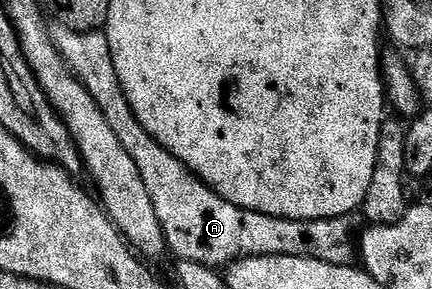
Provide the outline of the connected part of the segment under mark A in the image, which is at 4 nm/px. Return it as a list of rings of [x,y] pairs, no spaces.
[[[61,24],[55,27],[52,30],[54,47],[70,67],[70,73],[82,81],[84,88],[88,88],[96,100],[104,120],[112,124],[116,140],[120,140],[128,156],[136,160],[136,168],[140,168],[140,180],[144,180],[144,188],[148,188],[148,196],[152,196],[152,208],[156,208],[166,245],[169,253],[175,254],[175,259],[215,268],[226,268],[240,258],[254,256],[300,256],[337,266],[348,266],[355,261],[356,246],[350,243],[349,217],[284,220],[276,216],[264,216],[224,200],[216,191],[204,185],[190,169],[180,164],[180,160],[176,160],[176,156],[172,156],[172,152],[148,136],[140,120],[136,120],[120,88],[105,33],[81,34]]]

